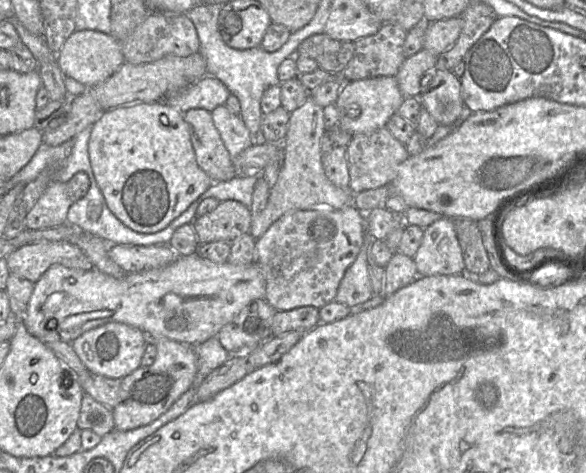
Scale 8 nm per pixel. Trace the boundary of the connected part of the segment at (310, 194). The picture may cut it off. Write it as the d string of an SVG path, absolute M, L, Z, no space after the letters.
M312 96L290 113L286 135L282 142L282 170L270 189L265 208L253 215L250 234L255 239L260 238L276 220L289 211L316 208L340 209L353 203L353 194L348 189L334 185L324 172L321 146L326 129L324 108L318 105Z

